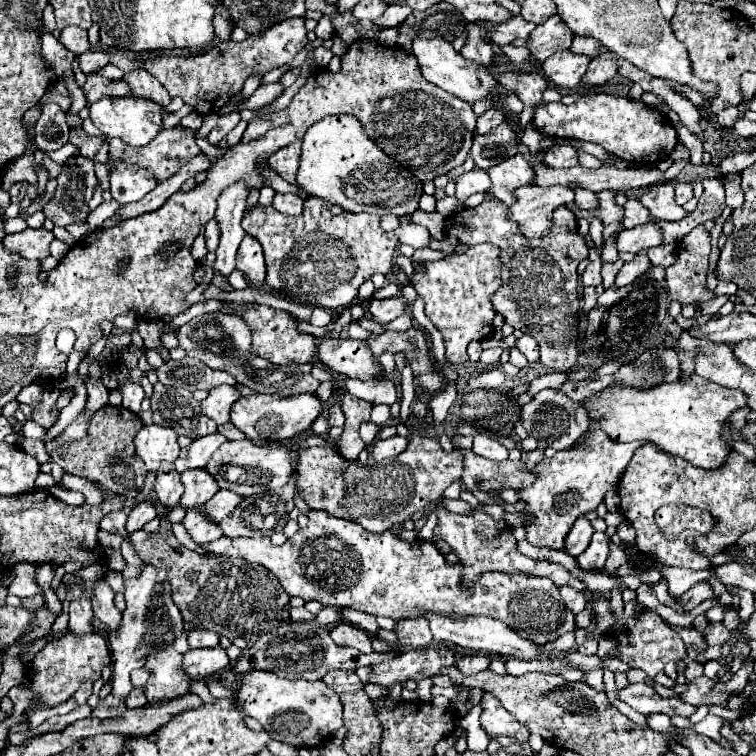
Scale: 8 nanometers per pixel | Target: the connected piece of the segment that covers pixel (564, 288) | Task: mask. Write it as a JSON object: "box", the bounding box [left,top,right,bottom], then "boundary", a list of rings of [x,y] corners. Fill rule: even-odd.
{"box":[431,198,589,372],"boundary":[[[485,198],[477,208],[465,208],[457,212],[457,228],[447,220],[447,234],[441,242],[431,240],[433,250],[451,254],[459,244],[473,246],[481,242],[491,242],[501,248],[501,264],[505,276],[505,288],[493,296],[493,306],[503,314],[505,322],[515,330],[529,334],[537,340],[541,352],[541,364],[551,370],[567,372],[573,368],[579,356],[579,316],[581,316],[581,296],[579,296],[579,276],[577,266],[587,258],[589,248],[577,232],[577,218],[565,206],[553,212],[553,228],[543,238],[525,238],[517,224],[505,218],[505,204],[493,198]]]}

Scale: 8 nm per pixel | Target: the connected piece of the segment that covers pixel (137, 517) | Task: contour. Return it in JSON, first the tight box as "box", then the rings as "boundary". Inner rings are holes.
{"box":[127,502,157,532],"boundary":[[[141,502],[139,506],[135,506],[127,518],[127,532],[135,532],[135,530],[141,530],[149,520],[153,520],[157,514],[155,514],[155,508],[151,502]]]}

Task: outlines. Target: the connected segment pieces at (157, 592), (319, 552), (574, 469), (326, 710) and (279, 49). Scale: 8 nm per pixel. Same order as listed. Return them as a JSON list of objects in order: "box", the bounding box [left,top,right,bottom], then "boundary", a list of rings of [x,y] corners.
[{"box":[91,566,181,718],"boundary":[[[145,566],[141,576],[135,580],[125,580],[125,602],[127,610],[123,612],[123,620],[117,630],[107,632],[107,642],[113,652],[113,692],[103,698],[91,712],[97,718],[113,718],[125,712],[125,696],[133,690],[131,686],[131,670],[145,666],[145,656],[153,652],[153,648],[165,648],[175,642],[175,636],[181,634],[181,612],[171,600],[169,584],[165,582],[165,570]]]},{"box":[201,510,575,644],"boundary":[[[311,510],[309,526],[299,530],[293,538],[289,538],[281,546],[273,546],[269,538],[227,538],[221,536],[219,540],[201,544],[211,554],[223,556],[241,556],[247,562],[255,562],[271,570],[285,592],[289,596],[299,596],[305,602],[317,600],[323,606],[341,606],[353,608],[361,612],[369,612],[373,616],[389,616],[389,618],[417,618],[417,612],[457,612],[457,616],[493,616],[521,636],[529,636],[535,644],[547,644],[561,634],[575,630],[575,616],[561,604],[559,588],[549,578],[539,578],[531,574],[505,574],[505,572],[483,572],[481,578],[471,586],[463,588],[463,570],[461,564],[447,564],[445,556],[435,548],[433,542],[425,540],[401,540],[393,532],[373,534],[363,530],[359,524],[349,520],[333,518],[327,512]]]},{"box":[519,424,641,550],"boundary":[[[593,424],[593,444],[589,444],[589,448],[557,452],[553,458],[539,462],[537,466],[541,466],[541,472],[533,472],[535,482],[529,488],[519,490],[519,502],[525,502],[523,514],[535,516],[533,522],[525,524],[527,540],[533,546],[565,550],[565,536],[573,528],[577,516],[593,512],[603,502],[605,492],[615,488],[639,446],[641,444],[633,442],[617,444],[603,432],[597,432],[597,424]]]},{"box":[237,672,343,748],"boundary":[[[249,672],[249,676],[241,678],[237,696],[245,712],[261,722],[273,740],[291,744],[295,748],[315,748],[343,726],[343,706],[339,696],[323,680],[285,680],[271,672]]]},{"box":[145,18,307,116],"boundary":[[[289,18],[269,28],[261,36],[247,36],[243,42],[217,42],[215,48],[193,54],[187,58],[157,56],[145,62],[149,74],[153,74],[165,88],[175,88],[175,96],[181,96],[185,104],[195,106],[201,116],[215,114],[223,108],[237,92],[241,92],[245,80],[251,74],[265,74],[283,64],[291,64],[295,54],[307,44],[305,18]]]}]

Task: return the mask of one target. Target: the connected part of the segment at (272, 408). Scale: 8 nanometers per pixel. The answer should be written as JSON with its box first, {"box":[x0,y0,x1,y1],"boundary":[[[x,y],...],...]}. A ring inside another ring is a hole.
{"box":[231,394,323,444],"boundary":[[[257,394],[243,396],[239,404],[231,410],[231,422],[253,442],[253,444],[271,444],[289,440],[307,428],[319,418],[323,404],[317,394],[297,394],[297,396],[277,396],[277,394]]]}

